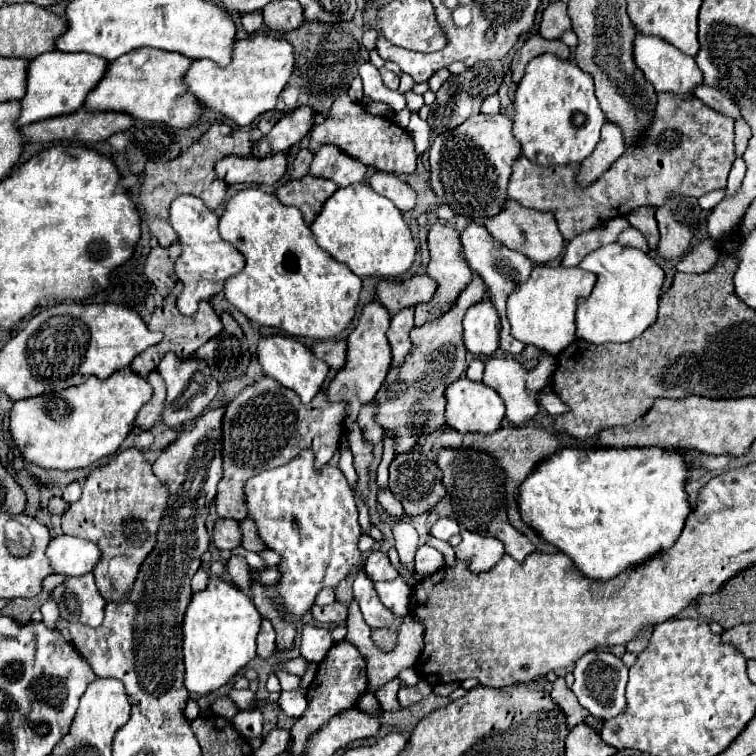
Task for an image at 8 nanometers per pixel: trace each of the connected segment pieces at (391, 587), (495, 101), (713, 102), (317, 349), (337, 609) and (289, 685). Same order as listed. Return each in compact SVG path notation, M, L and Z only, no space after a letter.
M396 578L394 582L376 582L374 588L376 588L376 592L386 608L390 608L398 616L408 614L410 586L402 578Z
M492 94L484 100L482 104L482 112L484 114L498 114L500 112L500 96L498 94Z
M706 84L696 86L696 88L694 88L694 96L700 98L706 106L710 106L710 108L714 108L714 110L730 116L730 118L740 118L738 106L736 106L728 96L724 96L722 92L718 92L718 90L712 88L712 86L706 86Z
M324 340L324 342L316 342L312 346L312 352L314 352L316 358L324 360L330 368L340 370L344 366L346 340Z
M332 602L328 606L312 606L312 616L316 622L330 622L330 624L342 624L346 620L346 606Z
M278 672L276 676L278 676L278 680L280 680L282 690L294 690L294 688L298 688L298 684L300 684L300 676L292 676L292 674L288 674L288 672Z

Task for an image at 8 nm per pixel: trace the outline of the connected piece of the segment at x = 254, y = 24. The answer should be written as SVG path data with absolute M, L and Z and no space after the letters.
M252 12L252 14L242 14L242 26L248 34L256 34L262 30L262 12Z

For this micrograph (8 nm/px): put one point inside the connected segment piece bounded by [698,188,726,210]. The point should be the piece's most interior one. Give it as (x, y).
(709, 200)

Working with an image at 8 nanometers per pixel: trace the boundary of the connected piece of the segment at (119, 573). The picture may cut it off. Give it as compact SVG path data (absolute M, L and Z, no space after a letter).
M128 448L110 458L108 464L94 468L78 502L62 516L62 532L94 542L100 548L100 564L92 570L96 588L106 602L126 600L140 564L156 546L160 522L168 510L168 486L152 472L138 448Z

